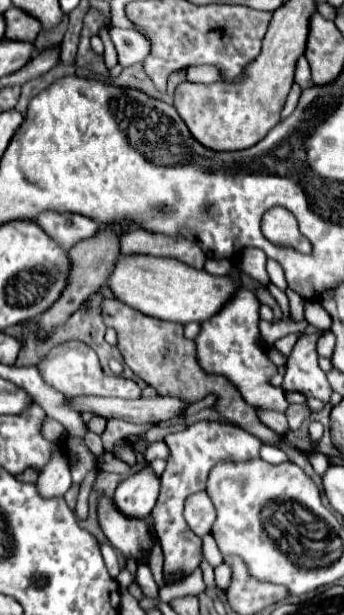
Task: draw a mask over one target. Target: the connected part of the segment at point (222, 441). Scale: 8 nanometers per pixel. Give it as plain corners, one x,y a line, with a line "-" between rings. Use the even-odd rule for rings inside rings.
197,422
187,426
181,432
169,434
165,438
171,454
167,460
167,468
161,476
161,494
159,500
153,508
153,518
155,518
155,530
163,546
163,572
167,576
167,584
179,582
187,578
201,562
201,538
191,532
183,518
183,506
185,498
189,494
205,490
207,484
207,474
209,470
221,462
221,460
235,460
235,462
245,462
249,458
259,458
259,448
261,442
253,434
245,432
239,426
229,426
221,422

